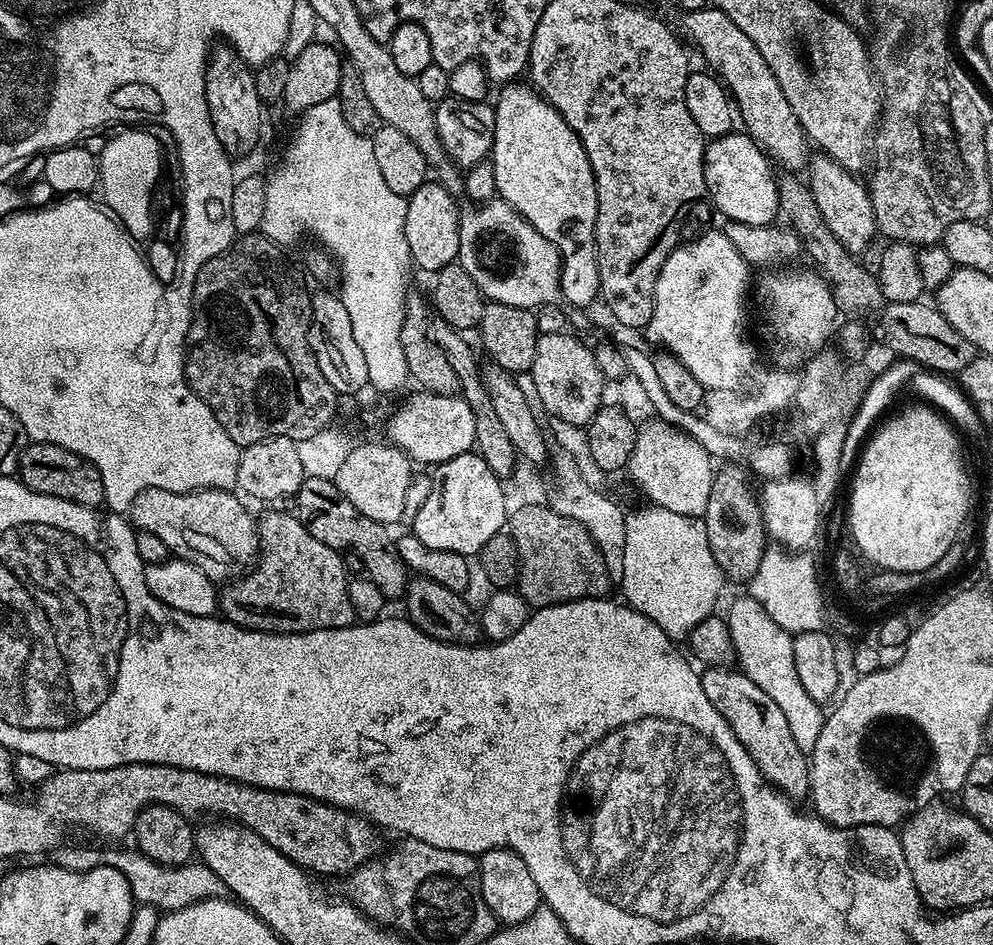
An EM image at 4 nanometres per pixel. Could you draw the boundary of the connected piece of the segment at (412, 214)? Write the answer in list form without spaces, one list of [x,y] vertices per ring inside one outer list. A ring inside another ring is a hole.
[[[426,182],[418,186],[412,195],[407,197],[408,209],[406,210],[406,242],[410,246],[412,263],[418,269],[425,268],[429,274],[440,271],[442,266],[453,263],[460,255],[460,208],[451,191],[443,183]]]

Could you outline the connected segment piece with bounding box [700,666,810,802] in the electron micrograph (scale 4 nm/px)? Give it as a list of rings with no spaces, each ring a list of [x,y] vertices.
[[[708,666],[700,672],[702,690],[714,705],[714,710],[726,718],[730,730],[746,746],[750,758],[758,766],[768,783],[773,784],[789,800],[800,802],[810,792],[810,760],[805,752],[794,742],[794,733],[786,722],[785,716],[772,699],[765,694],[743,672],[732,666]]]

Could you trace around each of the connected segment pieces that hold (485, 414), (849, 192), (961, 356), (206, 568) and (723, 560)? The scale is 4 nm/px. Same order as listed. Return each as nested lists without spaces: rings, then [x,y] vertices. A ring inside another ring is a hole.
[[[433,319],[432,338],[438,344],[442,353],[446,354],[450,366],[454,368],[454,373],[456,373],[460,383],[462,397],[465,402],[470,404],[474,421],[477,423],[475,451],[480,453],[480,457],[486,462],[486,466],[490,466],[490,470],[494,470],[496,476],[505,478],[518,467],[518,453],[514,442],[510,442],[510,434],[506,434],[506,430],[498,418],[498,410],[494,410],[494,402],[488,396],[488,389],[482,379],[481,369],[476,369],[476,356],[468,349],[464,336],[465,333],[461,329],[450,326],[442,319]]]
[[[823,154],[813,155],[806,169],[806,183],[812,189],[814,202],[818,202],[824,224],[830,226],[834,238],[838,238],[838,242],[846,246],[848,252],[861,254],[871,246],[872,239],[877,239],[878,229],[868,189],[856,180],[859,179],[853,173]]]
[[[898,302],[889,303],[888,309],[880,316],[880,332],[888,349],[901,359],[911,360],[915,365],[941,374],[958,374],[977,356],[976,348],[968,339],[962,338],[960,332],[946,322],[946,318],[931,303]]]
[[[147,488],[142,490],[142,494],[138,494],[138,498],[134,498],[126,516],[133,529],[149,532],[161,539],[173,557],[198,566],[214,582],[231,582],[245,575],[257,563],[261,553],[257,521],[254,516],[252,520],[243,502],[245,503],[235,491],[226,488],[203,488],[201,492],[171,492]]]
[[[725,463],[715,469],[712,489],[703,501],[702,519],[709,538],[710,550],[717,559],[718,566],[729,581],[747,582],[758,570],[766,551],[764,519],[760,513],[757,489],[752,489],[753,477],[747,467]]]

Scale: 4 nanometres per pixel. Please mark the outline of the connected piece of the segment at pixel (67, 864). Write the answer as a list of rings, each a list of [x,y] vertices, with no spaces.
[[[65,842],[52,849],[50,860],[62,870],[74,870],[75,872],[94,870],[104,864],[117,868],[122,878],[130,882],[133,901],[137,905],[152,906],[161,913],[194,906],[194,902],[218,900],[226,892],[222,878],[218,878],[218,874],[214,874],[214,870],[207,868],[203,862],[189,862],[179,866],[159,864],[132,846],[122,849],[121,852],[103,852],[100,848],[87,848],[84,844]]]

